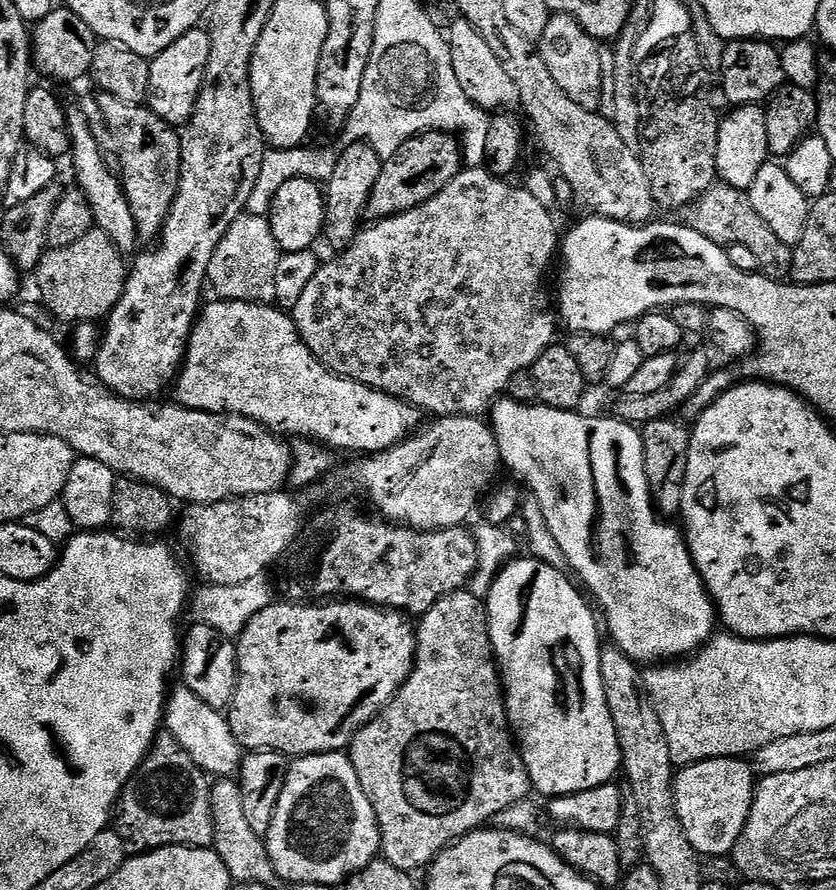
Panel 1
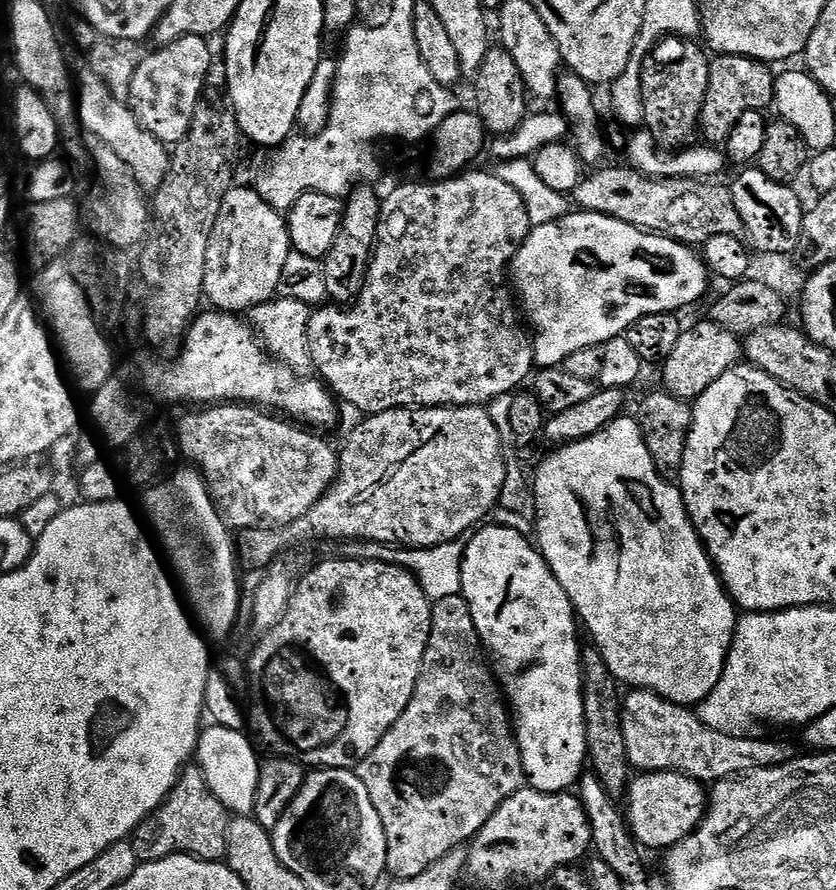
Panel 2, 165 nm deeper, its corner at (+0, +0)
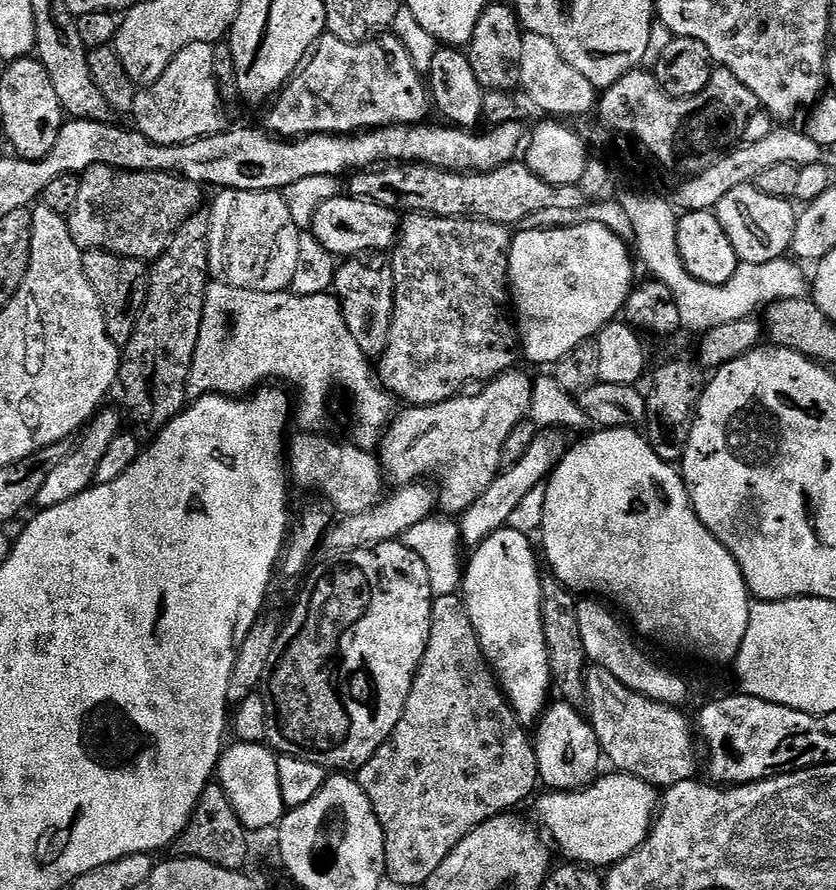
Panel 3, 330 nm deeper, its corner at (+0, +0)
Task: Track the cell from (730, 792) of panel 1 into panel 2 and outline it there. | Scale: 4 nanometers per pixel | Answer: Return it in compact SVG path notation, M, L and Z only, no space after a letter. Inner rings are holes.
M681 772L640 774L631 781L626 797L627 824L641 849L667 850L695 832L706 815L709 799L709 793L701 781Z

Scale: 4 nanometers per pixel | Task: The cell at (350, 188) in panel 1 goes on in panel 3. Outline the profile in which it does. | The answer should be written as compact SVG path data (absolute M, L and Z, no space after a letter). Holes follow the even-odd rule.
M348 258L335 269L332 282L333 293L340 301L343 321L349 327L362 352L369 359L377 359L389 344L389 328L395 304L396 287L391 271L380 268L367 268L363 259Z

